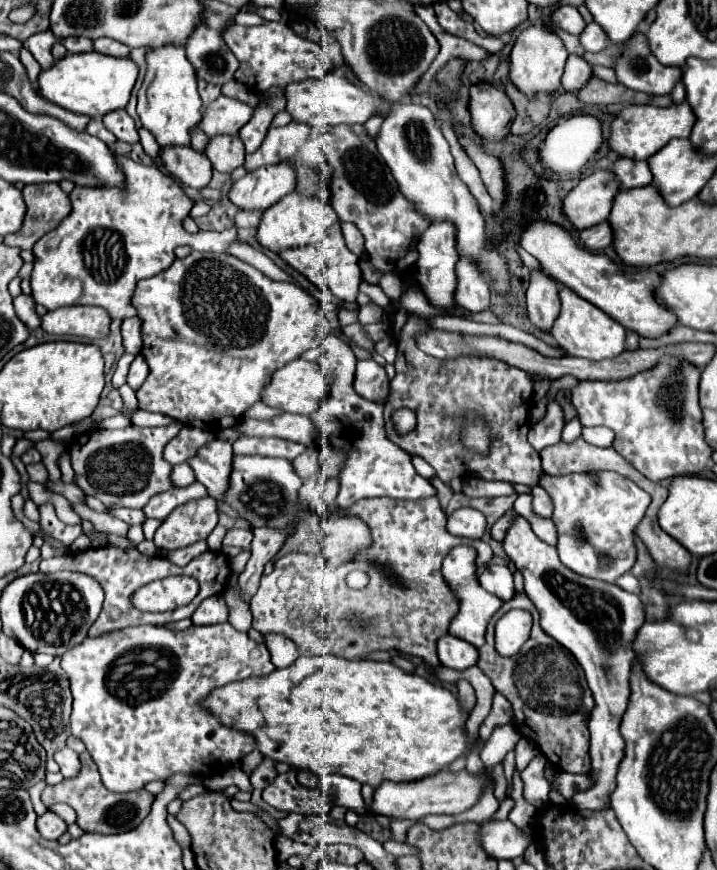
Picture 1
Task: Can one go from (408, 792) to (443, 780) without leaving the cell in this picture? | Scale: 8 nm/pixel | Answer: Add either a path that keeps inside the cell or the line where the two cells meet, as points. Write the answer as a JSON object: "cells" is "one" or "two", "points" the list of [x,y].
{"cells":"one","points":[[425,789]]}

